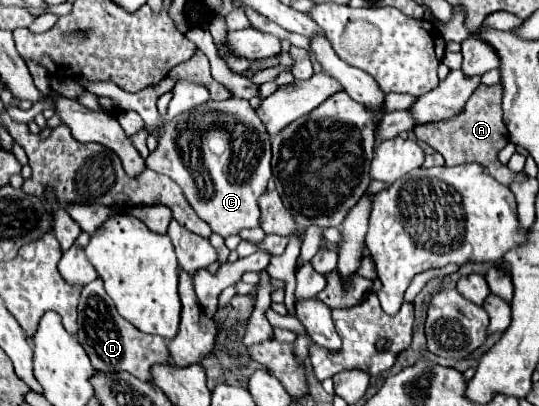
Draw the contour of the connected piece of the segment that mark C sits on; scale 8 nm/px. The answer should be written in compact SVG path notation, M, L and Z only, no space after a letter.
M245 99L205 101L189 113L169 121L159 135L159 147L145 165L171 177L197 215L221 237L239 235L243 229L261 227L259 197L271 179L269 135Z

